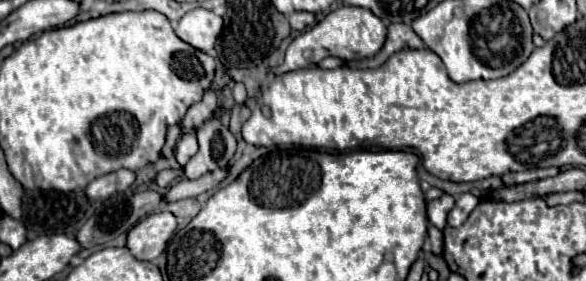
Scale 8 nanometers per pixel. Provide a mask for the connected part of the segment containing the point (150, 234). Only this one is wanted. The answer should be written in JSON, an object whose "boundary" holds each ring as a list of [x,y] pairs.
{"boundary":[[[172,212],[150,214],[128,232],[128,248],[138,260],[158,258],[172,238],[178,222]]]}

